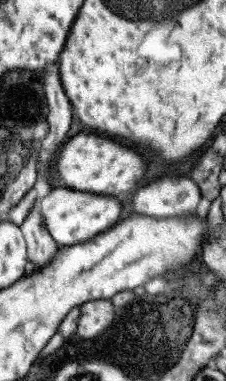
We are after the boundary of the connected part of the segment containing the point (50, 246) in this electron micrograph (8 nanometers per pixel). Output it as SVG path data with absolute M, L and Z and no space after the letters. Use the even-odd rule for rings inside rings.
M32 206L19 228L25 243L27 261L32 262L34 268L46 266L51 262L58 245L44 227L40 210Z

